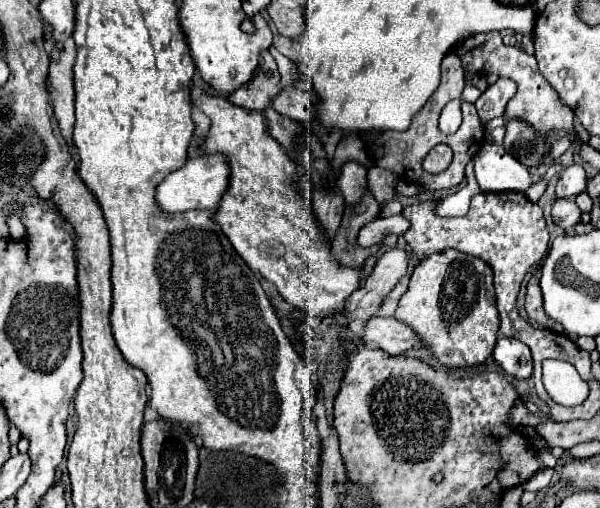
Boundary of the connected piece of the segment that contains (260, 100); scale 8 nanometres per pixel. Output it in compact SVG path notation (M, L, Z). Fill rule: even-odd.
M263 51L259 59L259 67L255 71L255 77L245 83L241 89L233 91L229 95L229 101L243 109L265 109L269 107L271 99L279 93L279 73L273 57Z

